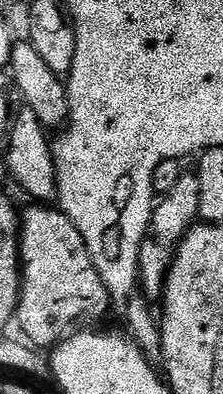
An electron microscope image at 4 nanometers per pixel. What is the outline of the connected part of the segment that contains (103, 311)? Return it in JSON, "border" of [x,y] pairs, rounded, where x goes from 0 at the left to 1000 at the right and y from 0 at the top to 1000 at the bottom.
{"border":[[[224,520],[135,523],[152,525],[90,546],[99,734],[81,751],[72,830],[81,820],[139,883],[238,886],[368,825],[345,820],[489,802],[493,741],[395,642],[395,622],[377,622],[377,602],[359,602],[359,581],[323,571],[305,548]]]}

